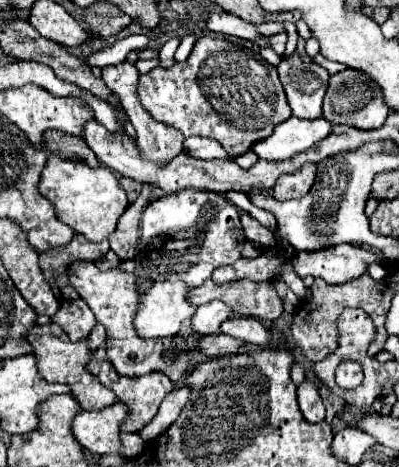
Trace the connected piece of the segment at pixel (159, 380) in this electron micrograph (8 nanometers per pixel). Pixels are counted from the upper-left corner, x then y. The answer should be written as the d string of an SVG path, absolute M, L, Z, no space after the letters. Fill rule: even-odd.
M95 358L89 362L89 370L97 378L101 378L103 386L107 386L109 390L113 390L117 394L117 398L129 406L129 416L121 424L123 432L139 432L143 426L147 426L147 422L151 422L153 416L157 414L157 408L163 402L163 398L169 392L173 392L173 382L165 374L159 374L159 372L151 372L151 374L145 374L145 376L139 376L139 378L127 378L127 376L119 376L113 370L113 366L111 366L109 360L101 362L101 360L95 360Z

